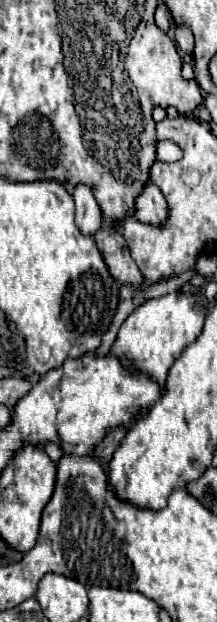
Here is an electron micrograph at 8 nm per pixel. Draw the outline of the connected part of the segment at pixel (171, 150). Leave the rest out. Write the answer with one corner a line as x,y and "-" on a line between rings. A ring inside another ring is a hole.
166,140
166,142
158,142
158,158
162,162
178,162
182,158
182,150
176,142

